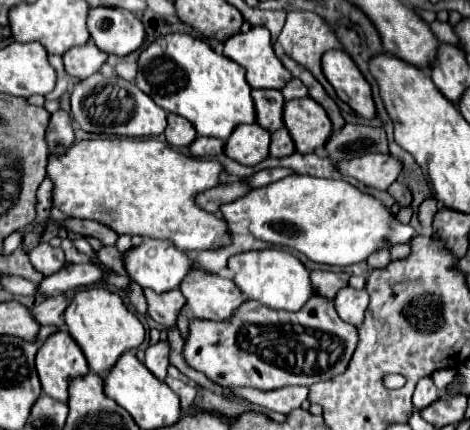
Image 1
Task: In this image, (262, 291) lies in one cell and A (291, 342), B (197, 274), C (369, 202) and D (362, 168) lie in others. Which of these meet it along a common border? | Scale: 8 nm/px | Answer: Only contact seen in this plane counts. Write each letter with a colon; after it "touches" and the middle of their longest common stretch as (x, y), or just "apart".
A: touches (279, 309)
B: touches (237, 287)
C: touches (288, 249)
D: apart

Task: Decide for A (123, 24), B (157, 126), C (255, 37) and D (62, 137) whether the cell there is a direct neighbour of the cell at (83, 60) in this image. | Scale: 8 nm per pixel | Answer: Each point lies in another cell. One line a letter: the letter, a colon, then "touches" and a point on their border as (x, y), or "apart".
A: touches (100, 48)
B: touches (91, 75)
C: apart
D: apart

